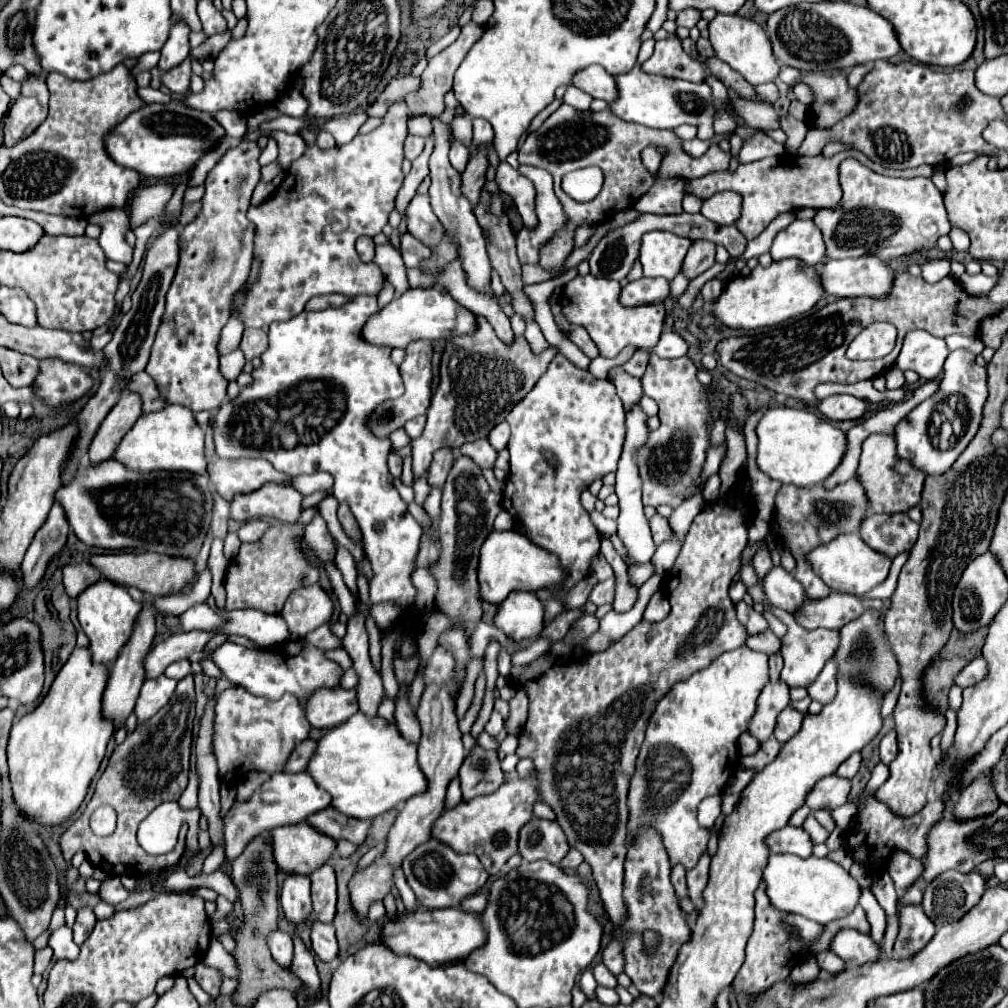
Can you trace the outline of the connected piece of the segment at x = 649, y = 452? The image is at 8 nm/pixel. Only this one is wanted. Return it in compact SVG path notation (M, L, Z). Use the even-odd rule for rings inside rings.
M650 354L648 368L644 376L640 378L644 396L650 396L656 400L660 406L658 418L660 418L660 428L648 434L648 442L636 450L636 462L642 478L642 502L644 506L662 506L668 504L670 508L678 508L686 500L686 492L690 496L698 494L702 488L702 466L706 460L706 452L710 448L710 422L712 422L712 412L710 412L710 398L708 398L708 388L698 382L696 378L696 366L688 356L676 358L676 360L662 360L656 354Z

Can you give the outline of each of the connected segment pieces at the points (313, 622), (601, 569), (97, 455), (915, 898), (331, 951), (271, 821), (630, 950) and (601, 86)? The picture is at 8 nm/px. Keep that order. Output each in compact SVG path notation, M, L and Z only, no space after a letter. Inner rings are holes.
M318 584L298 588L284 602L280 616L286 620L292 636L304 638L318 626L328 624L332 616L332 600Z
M598 554L598 556L592 560L590 576L594 576L598 582L608 580L608 578L614 578L614 570L612 570L612 566L606 562L606 558L604 558L602 554Z
M122 394L122 398L116 402L116 406L108 412L104 422L100 424L98 432L94 434L88 456L92 464L100 464L108 460L120 442L120 438L134 426L134 422L142 416L140 398L136 394Z
M915 882L910 888L908 888L905 895L899 898L896 910L897 918L899 918L900 905L906 904L918 905L921 904L922 899L923 899L923 890L919 887L918 882Z
M314 922L314 928L312 928L312 948L314 948L316 956L322 962L332 962L336 958L338 942L336 942L332 924Z
M276 772L268 782L260 786L248 800L240 802L236 800L234 806L224 816L224 834L226 834L226 856L230 860L238 858L244 852L244 846L256 838L256 834L262 834L266 830L272 830L276 826L286 824L298 824L306 816L328 808L330 796L316 786L316 782L310 778L308 772L300 774L282 774Z
M656 832L638 836L636 846L628 850L624 866L624 902L628 906L628 922L624 924L624 932L628 932L628 940L624 946L624 972L632 978L632 984L638 988L640 994L660 998L660 992L668 978L668 970L674 964L680 946L690 938L690 928L680 914L678 898L670 882L670 862ZM646 930L652 930L660 936L660 944L654 952L646 950L642 938L642 932Z
M586 66L572 76L572 86L580 88L582 92L590 94L592 98L600 98L606 102L616 100L616 84L614 76L610 76L602 66Z

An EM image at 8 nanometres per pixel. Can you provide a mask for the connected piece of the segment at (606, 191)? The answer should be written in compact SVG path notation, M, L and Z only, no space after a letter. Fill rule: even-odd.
M562 104L550 118L546 118L544 124L536 132L526 136L524 144L518 150L518 154L520 154L518 162L544 168L552 174L554 192L556 192L558 200L562 202L566 216L570 218L568 228L560 236L550 240L546 244L546 248L542 250L540 266L544 270L548 270L552 274L558 274L564 270L564 258L568 258L568 254L572 252L572 236L574 236L576 226L580 226L582 222L590 222L590 224L608 222L608 218L612 218L612 214L618 214L620 210L628 210L636 204L636 200L652 186L652 176L648 174L648 170L642 164L640 152L648 146L658 146L658 144L662 144L670 150L662 164L664 178L680 176L680 178L694 180L694 178L700 178L700 176L706 176L712 172L726 170L732 160L732 154L722 152L718 144L712 144L702 158L690 158L680 150L680 138L674 136L672 130L656 130L656 128L648 128L648 126L628 124L628 122L622 122L620 118L616 118L610 110L580 112L566 104ZM586 166L598 166L600 170L604 170L604 176L606 176L604 186L592 202L576 202L564 194L564 190L560 188L560 180L564 174L578 170L578 168L586 168Z

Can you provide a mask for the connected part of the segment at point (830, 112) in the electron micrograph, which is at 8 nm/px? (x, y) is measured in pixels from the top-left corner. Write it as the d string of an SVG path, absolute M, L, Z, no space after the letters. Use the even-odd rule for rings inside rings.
M784 66L780 68L780 80L786 86L796 86L796 84L806 84L812 94L814 94L814 102L810 104L810 110L814 110L814 116L810 114L810 128L832 128L836 122L840 122L840 118L846 118L848 114L852 114L852 110L856 110L856 102L860 102L860 98L856 98L856 88L848 86L848 70L832 70L832 72L810 72L806 76L802 76L796 68Z

